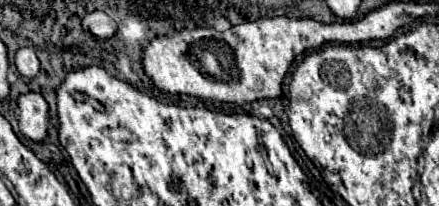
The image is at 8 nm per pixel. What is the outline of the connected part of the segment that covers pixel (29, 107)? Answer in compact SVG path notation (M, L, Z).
M36 91L18 97L18 127L26 139L42 141L48 129L48 103Z

